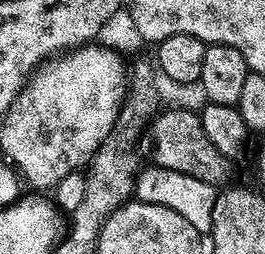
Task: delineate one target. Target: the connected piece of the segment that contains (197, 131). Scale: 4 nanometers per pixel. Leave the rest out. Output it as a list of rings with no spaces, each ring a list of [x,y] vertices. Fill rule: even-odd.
[[[167,109],[162,113],[163,110],[149,125],[151,145],[155,148],[153,161],[156,166],[171,171],[181,171],[185,175],[193,175],[216,187],[232,180],[230,179],[232,158],[209,141],[209,135],[205,135],[202,116],[196,110],[194,113],[191,109]]]

